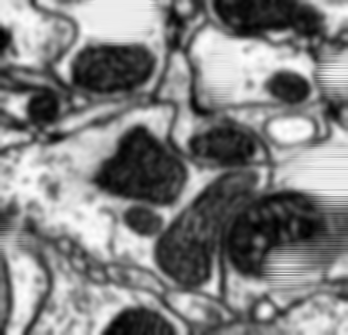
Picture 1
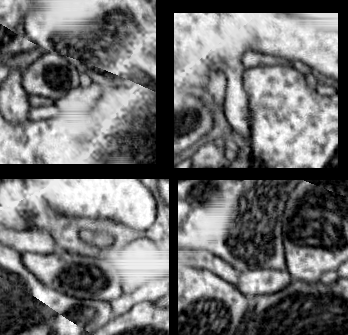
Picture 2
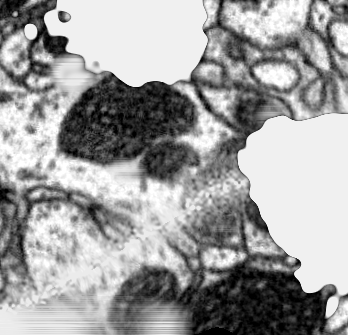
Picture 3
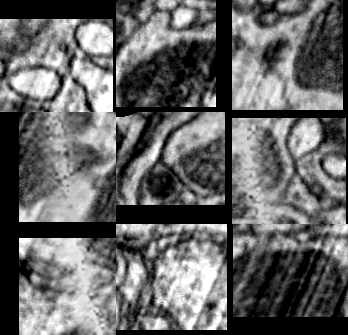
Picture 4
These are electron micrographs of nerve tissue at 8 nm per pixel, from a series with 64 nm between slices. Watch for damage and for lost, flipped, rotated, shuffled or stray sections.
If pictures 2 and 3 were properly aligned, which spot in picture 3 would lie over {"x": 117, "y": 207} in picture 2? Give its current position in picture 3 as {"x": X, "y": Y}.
{"x": 293, "y": 46}

